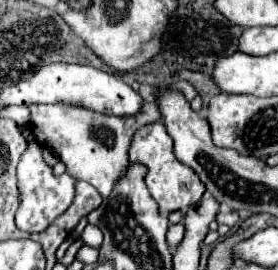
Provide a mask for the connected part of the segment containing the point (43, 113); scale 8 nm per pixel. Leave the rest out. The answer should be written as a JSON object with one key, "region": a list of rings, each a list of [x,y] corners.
{"region":[[[147,100],[147,108],[139,116],[109,116],[101,112],[93,112],[83,106],[73,106],[65,102],[57,104],[31,104],[29,126],[37,142],[45,148],[51,148],[59,154],[59,160],[67,166],[67,174],[89,182],[103,198],[111,194],[115,180],[123,174],[123,168],[129,164],[129,146],[133,134],[153,124],[161,118],[155,100]]]}

